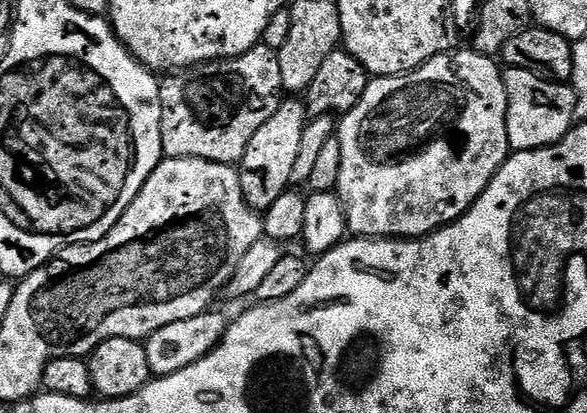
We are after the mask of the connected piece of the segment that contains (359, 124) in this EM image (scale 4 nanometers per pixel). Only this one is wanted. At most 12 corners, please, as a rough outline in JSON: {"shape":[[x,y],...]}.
{"shape":[[499,62],[373,78],[341,118],[355,238],[417,239],[512,150]]}

